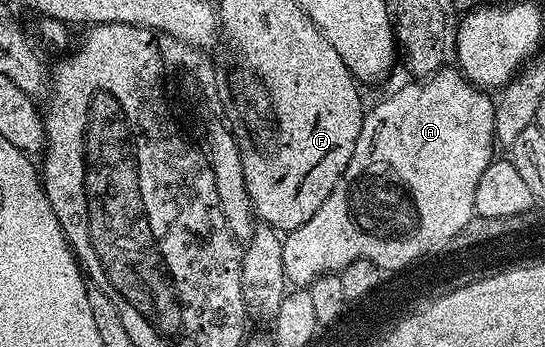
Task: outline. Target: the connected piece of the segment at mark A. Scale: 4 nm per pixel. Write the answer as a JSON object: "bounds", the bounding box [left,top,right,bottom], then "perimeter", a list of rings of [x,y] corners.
{"bounds":[282,68,496,288],"perimeter":[[[442,68],[437,74],[430,75],[429,78],[420,80],[408,80],[401,90],[393,92],[389,98],[384,98],[376,107],[369,109],[364,116],[362,132],[358,132],[358,144],[354,144],[354,152],[350,156],[350,164],[346,172],[338,180],[334,192],[326,196],[326,204],[306,220],[298,228],[287,231],[282,238],[282,268],[284,277],[293,287],[307,288],[311,286],[315,278],[320,278],[323,274],[334,274],[345,270],[349,264],[359,258],[370,260],[375,266],[379,266],[385,271],[399,271],[403,269],[408,262],[408,258],[425,257],[431,255],[437,248],[443,247],[456,234],[462,232],[467,224],[474,217],[474,192],[478,188],[478,180],[482,180],[482,172],[494,160],[492,146],[496,142],[496,133],[494,132],[494,116],[496,115],[496,102],[491,93],[485,92],[481,87],[472,85],[459,69]]]}

